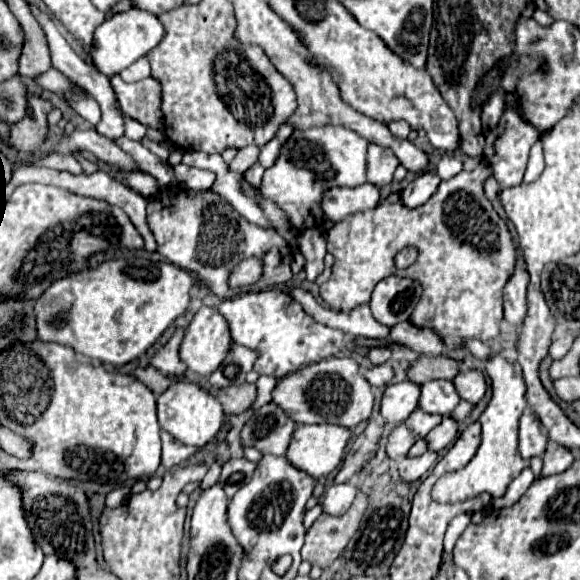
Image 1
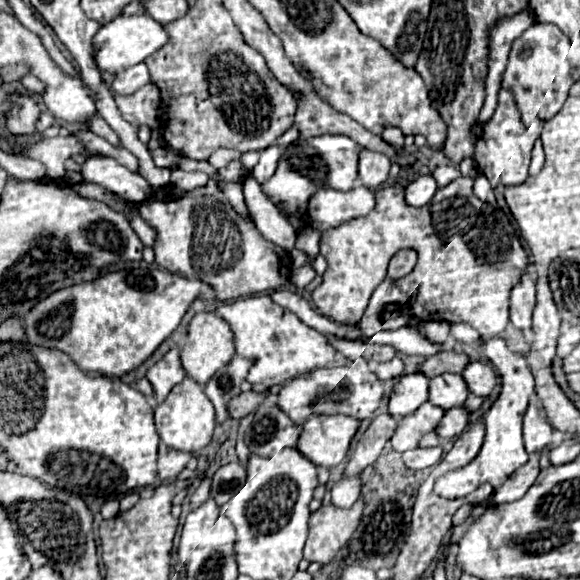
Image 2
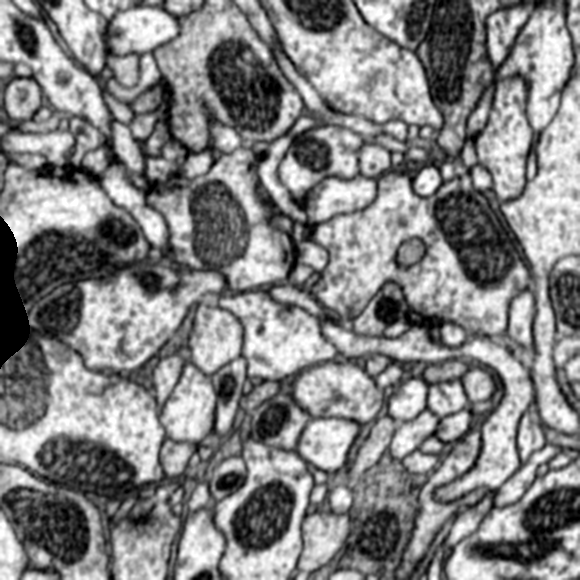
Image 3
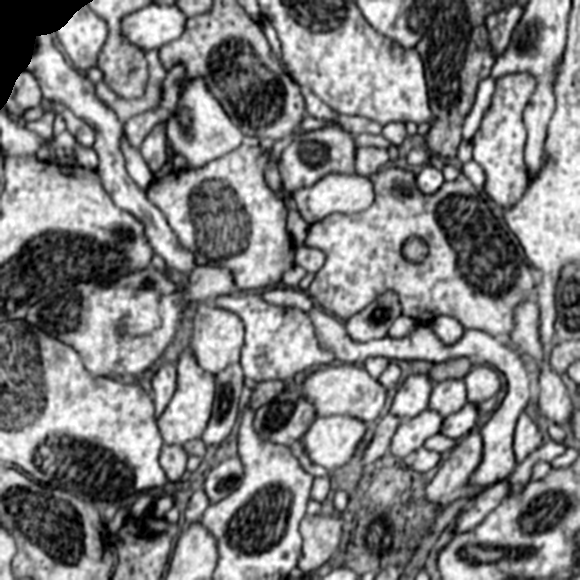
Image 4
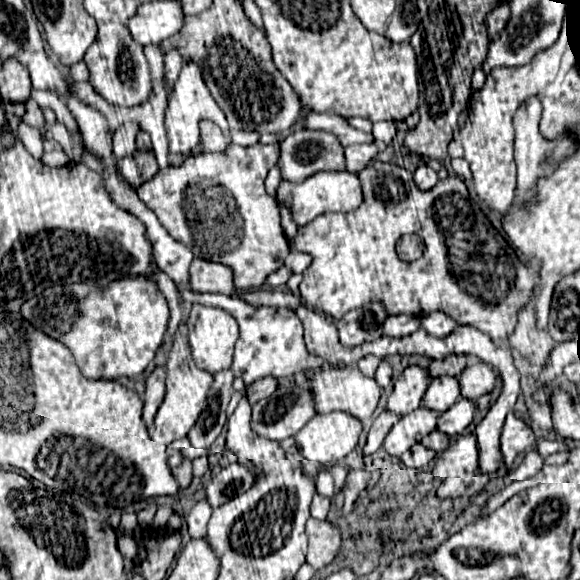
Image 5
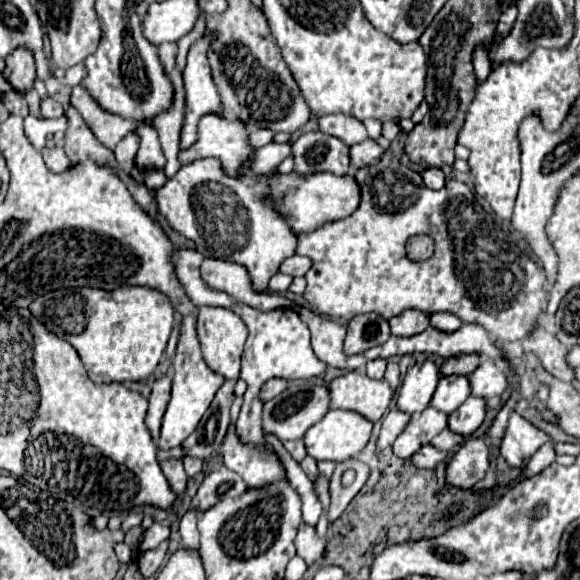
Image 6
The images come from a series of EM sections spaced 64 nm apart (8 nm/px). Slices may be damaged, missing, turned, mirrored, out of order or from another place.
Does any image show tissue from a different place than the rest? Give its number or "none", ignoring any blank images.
none

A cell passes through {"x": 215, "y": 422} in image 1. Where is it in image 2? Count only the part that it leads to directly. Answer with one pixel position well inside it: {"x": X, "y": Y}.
{"x": 186, "y": 422}

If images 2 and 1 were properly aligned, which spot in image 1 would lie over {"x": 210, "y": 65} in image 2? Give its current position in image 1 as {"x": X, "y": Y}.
{"x": 214, "y": 58}

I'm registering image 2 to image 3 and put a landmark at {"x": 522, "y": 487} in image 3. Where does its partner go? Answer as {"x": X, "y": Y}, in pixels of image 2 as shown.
{"x": 526, "y": 480}

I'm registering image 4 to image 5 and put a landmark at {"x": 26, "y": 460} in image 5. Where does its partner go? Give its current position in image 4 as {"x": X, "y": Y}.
{"x": 19, "y": 459}

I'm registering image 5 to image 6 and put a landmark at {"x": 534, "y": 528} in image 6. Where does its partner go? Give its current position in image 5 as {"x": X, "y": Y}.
{"x": 541, "y": 529}

